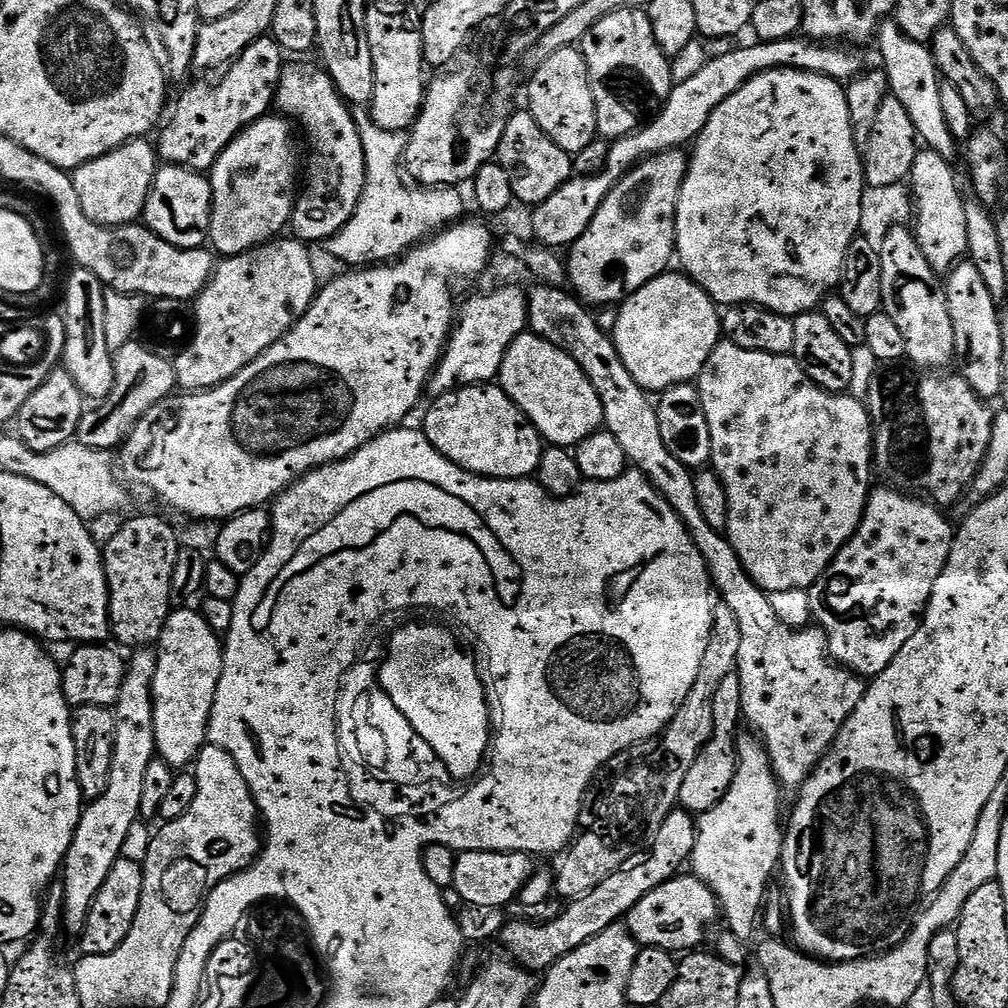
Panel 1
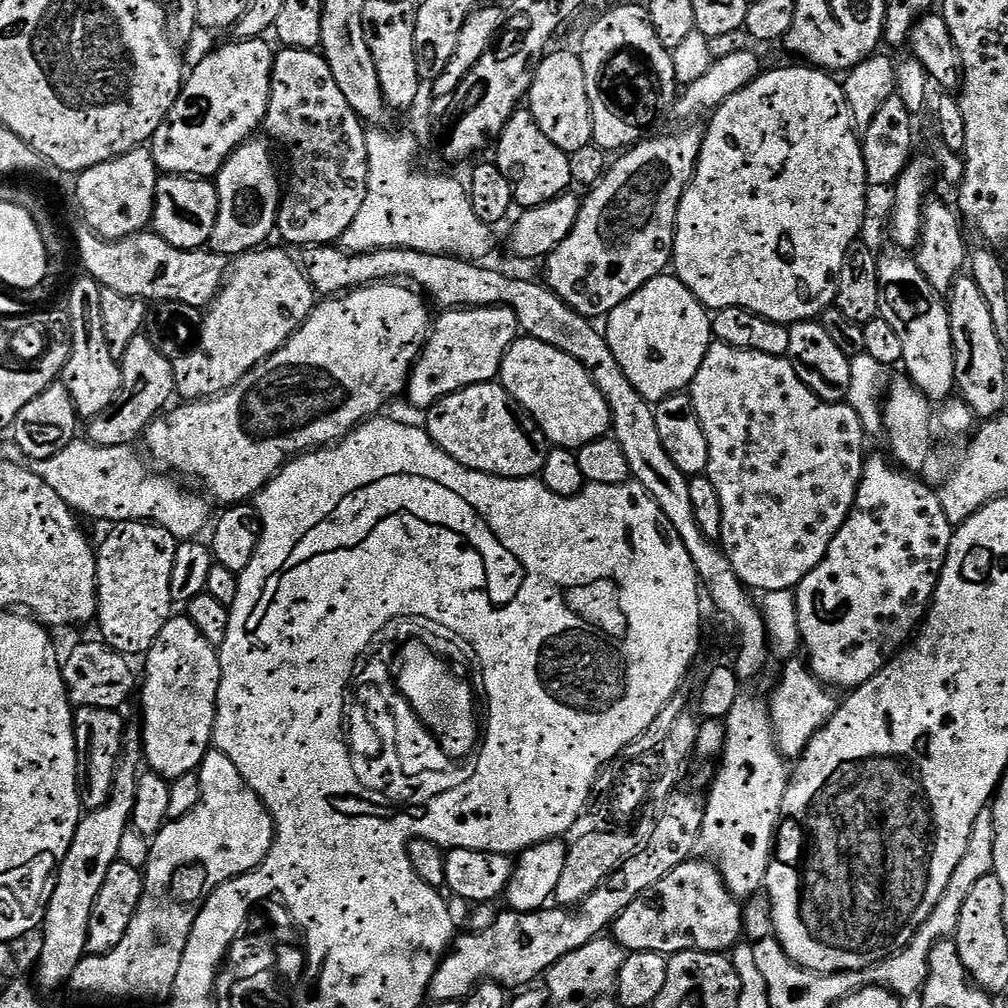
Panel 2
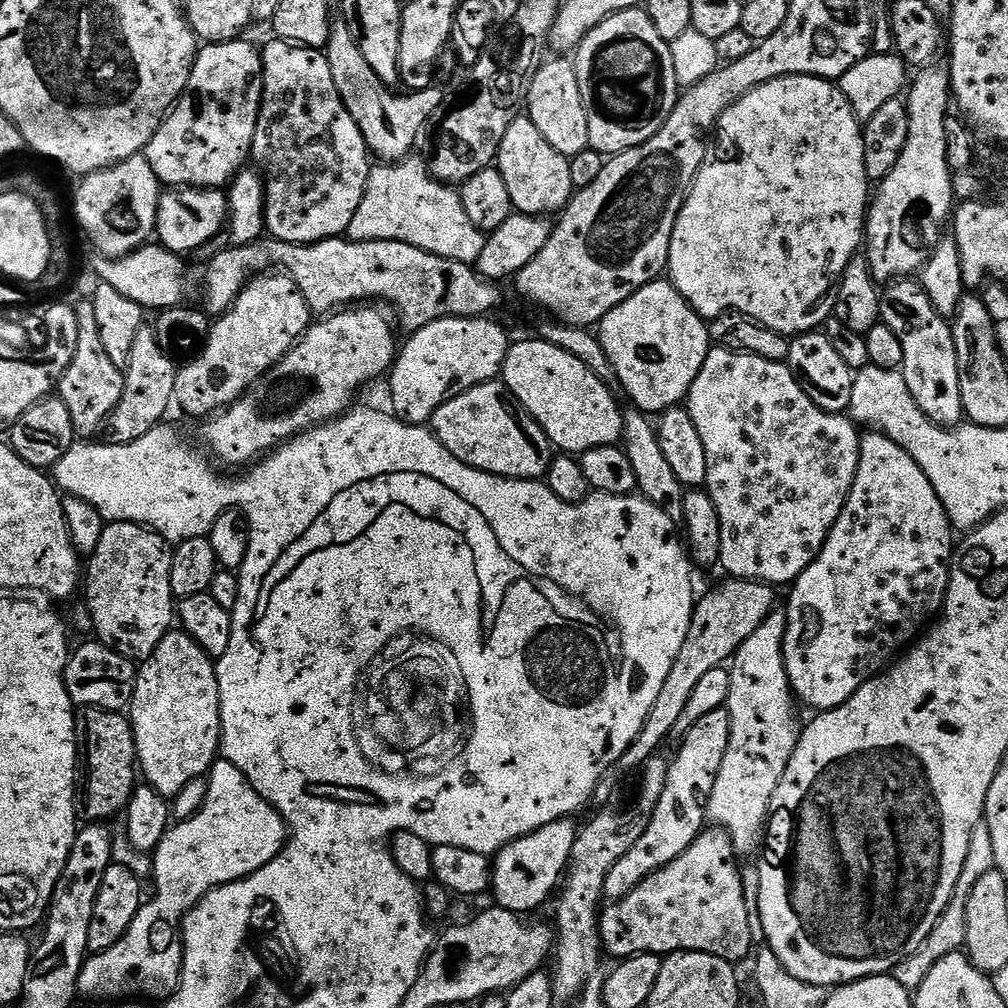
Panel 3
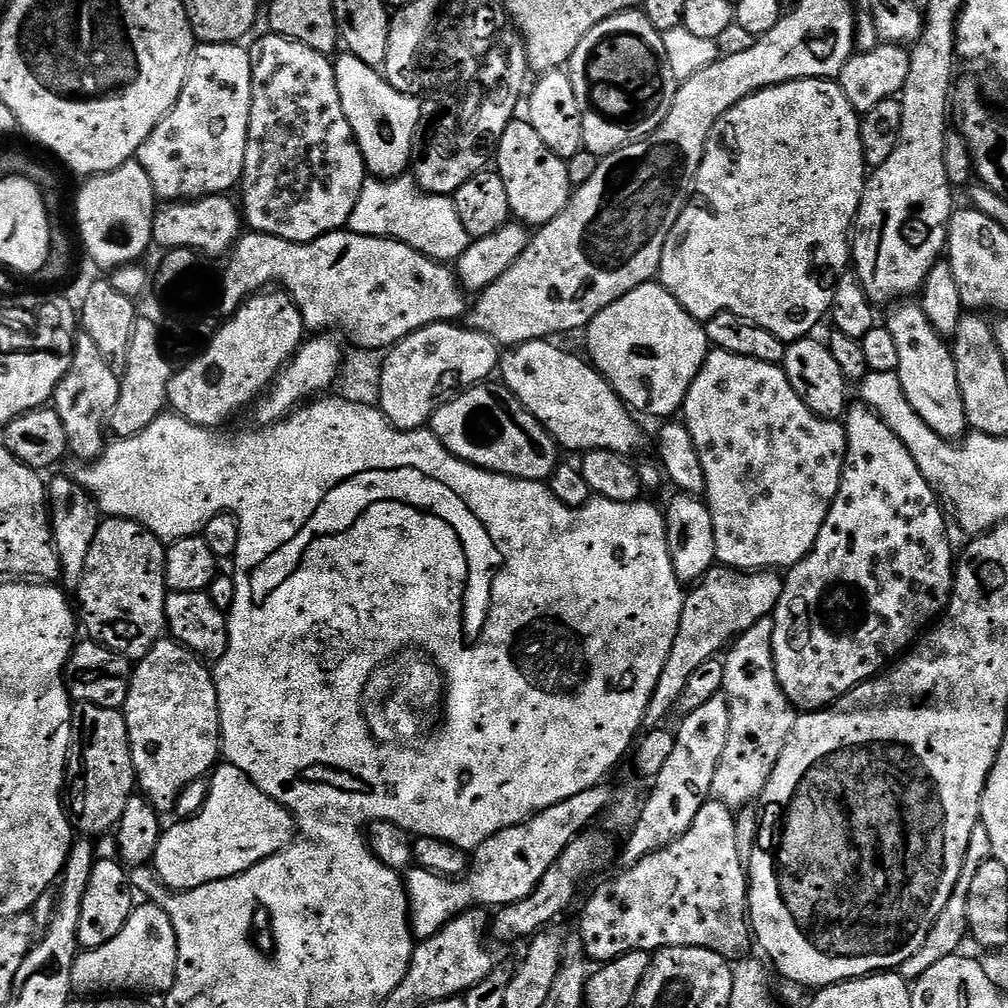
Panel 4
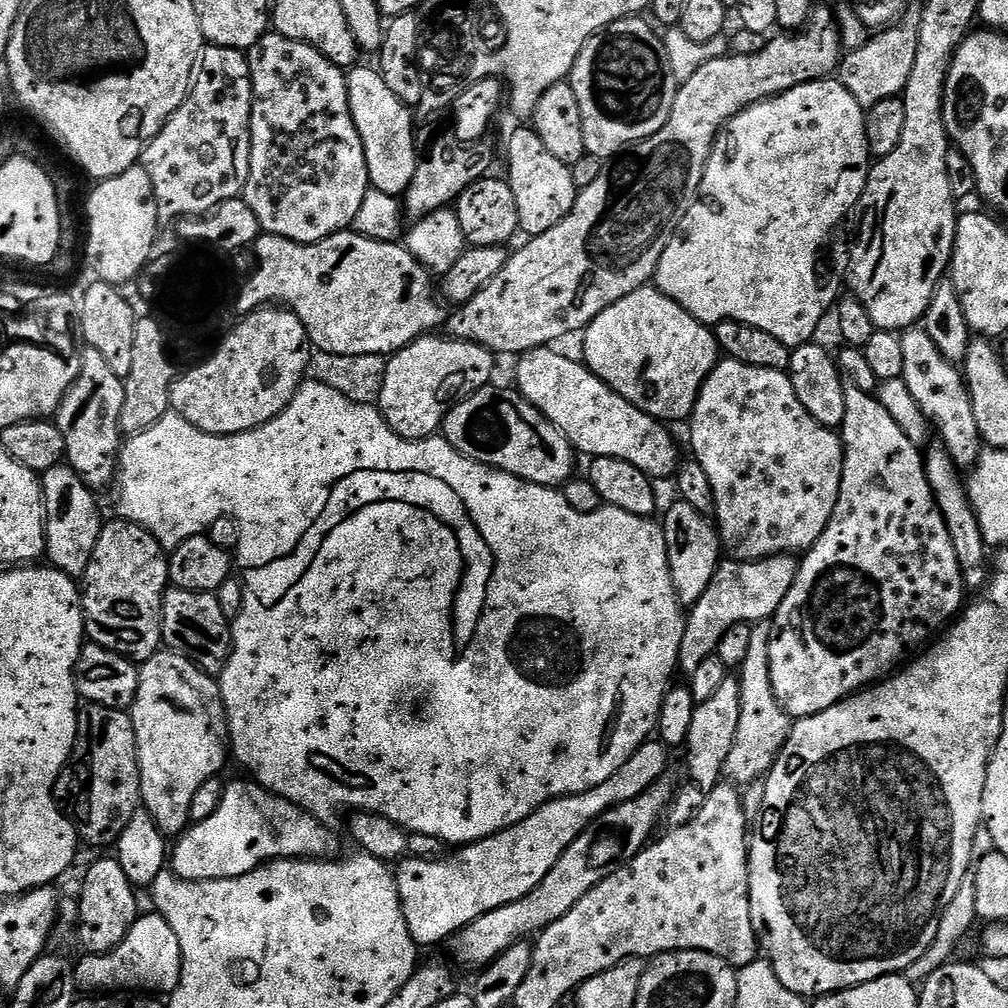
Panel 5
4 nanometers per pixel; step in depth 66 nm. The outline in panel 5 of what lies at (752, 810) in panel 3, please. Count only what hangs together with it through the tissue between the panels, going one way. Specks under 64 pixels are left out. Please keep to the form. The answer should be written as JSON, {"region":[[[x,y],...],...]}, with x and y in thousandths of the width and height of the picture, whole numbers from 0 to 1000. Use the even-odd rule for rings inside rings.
{"region":[[[755,617],[745,624],[738,652],[734,655],[734,707],[732,708],[732,728],[724,740],[724,748],[718,757],[718,770],[727,779],[746,778],[753,775],[770,754],[770,749],[778,742],[784,725],[784,711],[768,692],[764,677],[764,629],[765,622]]]}

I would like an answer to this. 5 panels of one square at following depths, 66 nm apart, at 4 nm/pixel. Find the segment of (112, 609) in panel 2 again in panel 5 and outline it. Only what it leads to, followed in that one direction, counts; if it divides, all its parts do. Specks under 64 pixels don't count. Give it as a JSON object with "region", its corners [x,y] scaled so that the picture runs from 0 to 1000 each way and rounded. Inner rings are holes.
{"region":[[[122,514],[114,515],[100,523],[99,532],[87,553],[81,570],[84,583],[82,579],[79,605],[83,609],[83,625],[90,638],[131,653],[139,631],[156,626],[156,600],[151,600],[150,593],[142,591],[142,587],[151,583],[155,593],[163,589],[168,578],[167,557],[159,541],[143,524]]]}

